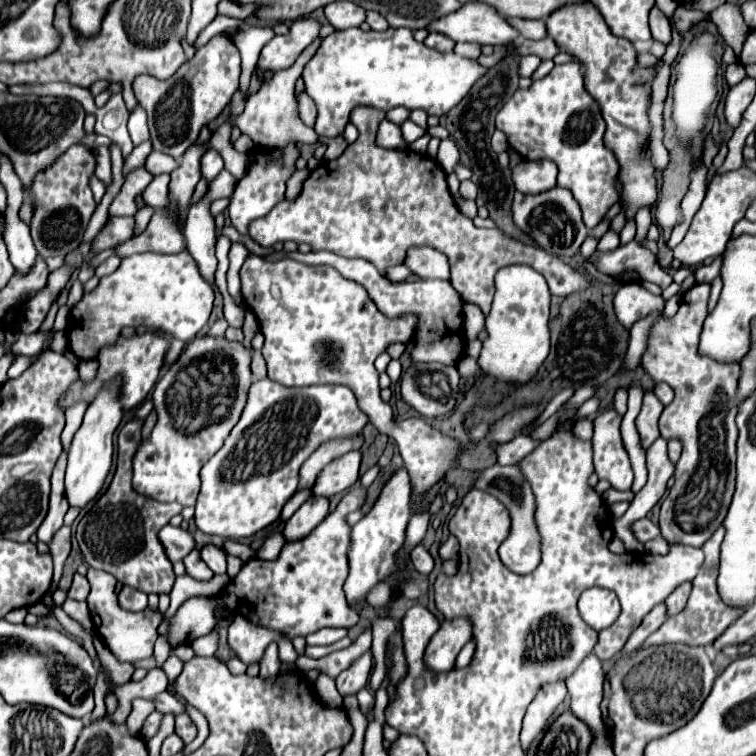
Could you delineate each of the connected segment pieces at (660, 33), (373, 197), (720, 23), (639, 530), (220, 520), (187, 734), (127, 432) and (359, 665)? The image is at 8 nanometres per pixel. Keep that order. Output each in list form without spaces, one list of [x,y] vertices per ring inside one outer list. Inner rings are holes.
[[[657,4],[649,12],[649,26],[651,26],[653,40],[669,44],[669,40],[671,40],[671,26],[669,26],[669,20],[665,18],[665,14],[659,10]]]
[[[355,106],[351,112],[351,124],[357,126],[359,138],[349,144],[337,160],[321,162],[305,180],[301,196],[295,202],[283,200],[273,212],[269,212],[269,216],[255,220],[249,226],[251,238],[265,248],[275,242],[293,240],[297,244],[307,242],[313,252],[327,250],[343,258],[363,258],[383,276],[389,268],[405,262],[409,248],[429,246],[447,254],[451,262],[449,282],[465,302],[477,304],[485,316],[491,310],[495,294],[493,276],[508,265],[533,266],[543,274],[553,296],[565,298],[593,288],[589,276],[571,268],[561,258],[537,246],[515,242],[499,228],[477,228],[457,208],[447,186],[447,176],[433,158],[413,150],[387,150],[375,144],[383,116],[385,112],[379,108]]]
[[[725,2],[723,6],[719,6],[717,10],[711,12],[711,20],[717,24],[719,34],[723,34],[723,40],[727,46],[733,48],[735,56],[741,56],[743,44],[747,40],[749,34],[749,26],[741,20],[741,12],[737,4]]]
[[[643,518],[641,522],[637,522],[633,526],[633,530],[635,530],[635,536],[639,536],[641,542],[647,542],[647,540],[653,540],[653,538],[659,536],[659,526],[653,524],[649,518]]]
[[[269,378],[257,380],[249,390],[249,400],[241,420],[231,430],[223,448],[201,470],[201,492],[195,504],[197,528],[205,534],[241,540],[269,526],[279,518],[283,504],[295,494],[301,464],[325,442],[359,436],[365,424],[367,416],[357,408],[357,400],[347,386],[287,388]]]
[[[181,714],[181,716],[175,716],[175,734],[181,736],[181,740],[185,744],[193,742],[195,736],[197,736],[197,726],[195,722],[187,716],[187,714]]]
[[[129,420],[117,440],[117,470],[109,490],[95,502],[87,516],[81,518],[77,524],[75,538],[83,552],[83,558],[89,566],[97,570],[111,572],[121,584],[129,584],[131,588],[143,592],[171,592],[175,582],[175,572],[171,562],[165,556],[165,550],[157,538],[157,532],[169,524],[169,520],[181,512],[181,504],[161,504],[151,502],[151,498],[141,496],[135,492],[131,478],[133,478],[133,456],[141,444],[141,428],[143,420]]]
[[[371,652],[355,660],[347,670],[337,676],[337,690],[341,696],[357,696],[359,690],[367,688],[371,674]]]

